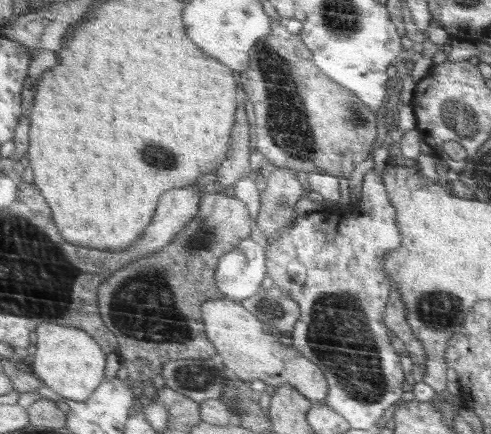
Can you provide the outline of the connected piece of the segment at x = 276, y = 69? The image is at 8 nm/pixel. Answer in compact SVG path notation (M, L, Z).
M282 20L273 22L273 32L252 50L249 68L239 72L244 92L256 114L256 147L265 161L290 170L304 170L348 178L358 162L366 159L376 140L376 112L360 102L350 90L333 82L313 61L313 53L300 35L290 33Z

